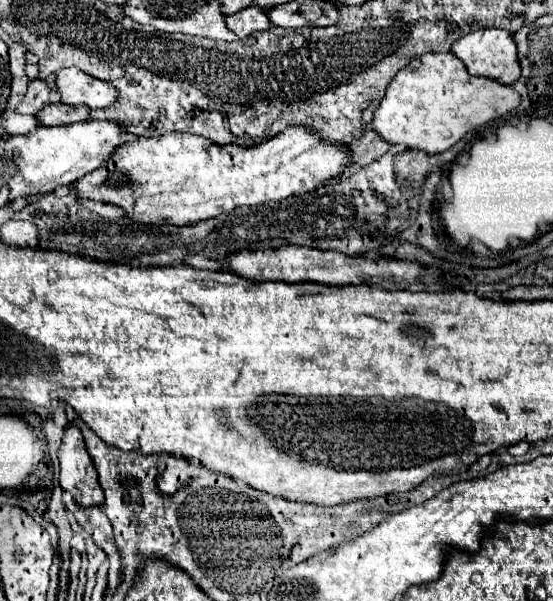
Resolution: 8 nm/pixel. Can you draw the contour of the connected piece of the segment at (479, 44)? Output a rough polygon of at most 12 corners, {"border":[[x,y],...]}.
{"border":[[480,29],[452,45],[470,75],[512,85],[516,43],[502,29]]}

